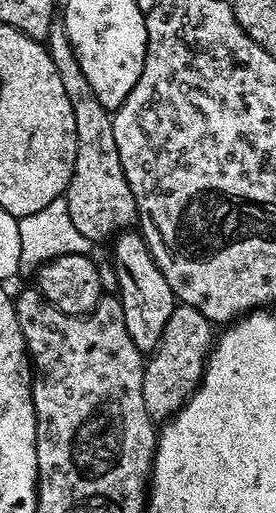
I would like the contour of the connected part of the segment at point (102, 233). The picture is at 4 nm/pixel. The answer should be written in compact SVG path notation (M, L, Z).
M54 22L51 26L47 47L51 62L55 62L55 70L59 70L59 78L63 78L63 90L67 90L67 98L71 98L71 110L75 110L75 170L63 199L67 202L71 222L75 222L75 230L79 230L83 238L91 242L108 241L114 234L132 229L139 220L135 194L131 194L131 186L127 186L127 178L119 162L113 117L110 109L105 108L99 98L95 98L95 90L91 90L91 82L87 82L87 74L79 70L79 62L65 33L64 23Z

